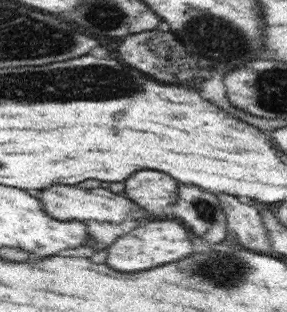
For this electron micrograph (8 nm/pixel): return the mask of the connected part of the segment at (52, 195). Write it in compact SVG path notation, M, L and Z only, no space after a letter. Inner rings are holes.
M51 185L39 193L39 201L43 203L43 209L51 217L61 221L111 221L121 223L127 213L133 209L133 203L127 197L115 195L109 189L83 189L78 185Z

